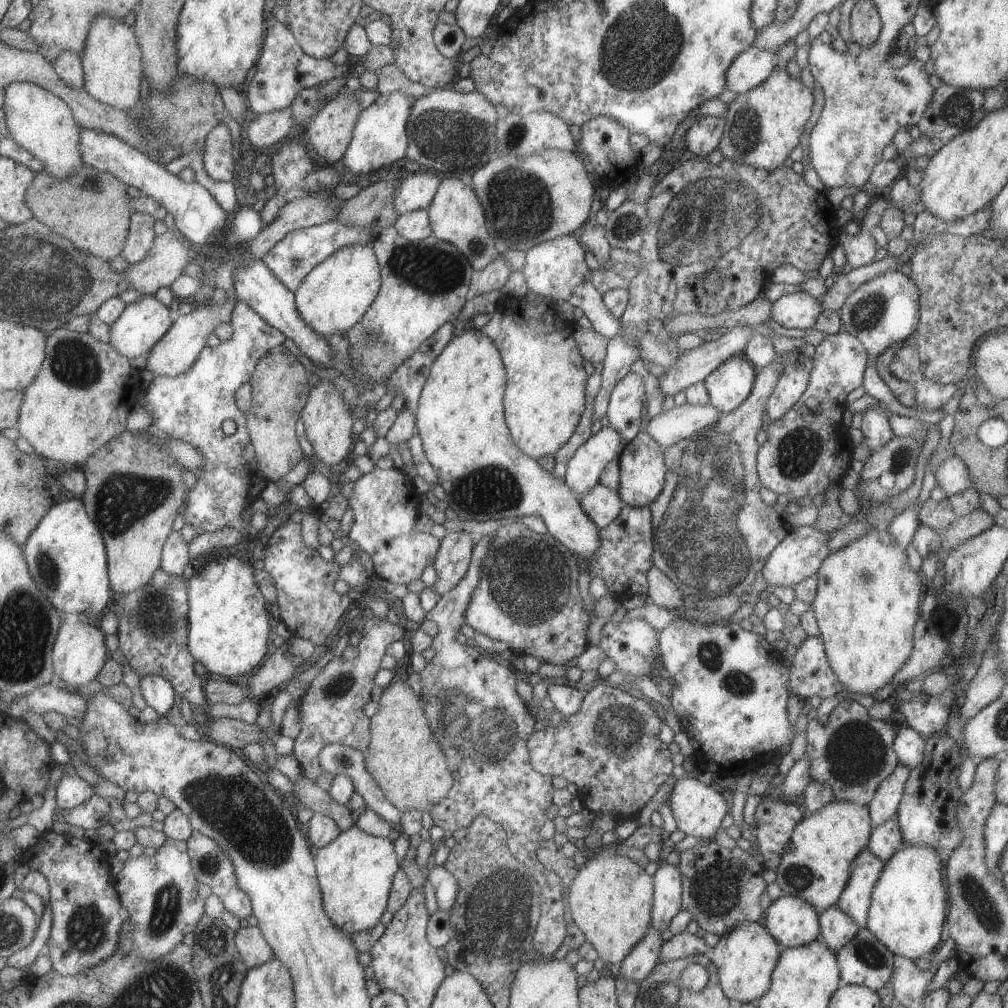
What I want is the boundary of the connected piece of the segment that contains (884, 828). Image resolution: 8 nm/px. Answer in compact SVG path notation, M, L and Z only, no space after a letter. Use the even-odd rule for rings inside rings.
M894 817L888 822L884 822L882 826L873 826L871 836L869 838L868 850L878 856L883 864L898 850L904 848L905 842L898 828L897 818Z

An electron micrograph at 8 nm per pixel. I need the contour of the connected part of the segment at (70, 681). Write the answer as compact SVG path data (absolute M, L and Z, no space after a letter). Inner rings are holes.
M79 621L77 624L61 626L53 646L53 670L56 679L72 687L88 685L96 680L108 656L105 635L105 632L100 627L96 628L92 621L88 624Z

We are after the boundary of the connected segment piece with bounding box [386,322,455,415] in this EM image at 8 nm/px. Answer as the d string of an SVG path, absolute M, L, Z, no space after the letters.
M448 322L434 332L430 339L418 346L412 356L400 364L394 374L390 374L386 382L387 390L394 390L397 395L403 394L405 398L405 408L411 410L416 415L418 400L421 392L428 380L432 364L442 354L442 350L451 342L454 337L454 323Z

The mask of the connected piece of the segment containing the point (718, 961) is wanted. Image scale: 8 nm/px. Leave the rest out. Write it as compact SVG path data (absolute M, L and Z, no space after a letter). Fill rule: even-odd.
M745 921L732 932L720 937L718 944L710 948L708 958L718 968L720 986L726 997L746 1004L757 1002L768 993L772 972L784 950L770 936L763 921Z

